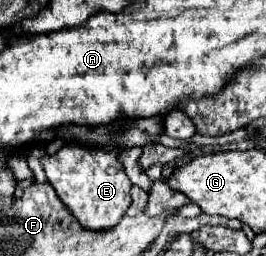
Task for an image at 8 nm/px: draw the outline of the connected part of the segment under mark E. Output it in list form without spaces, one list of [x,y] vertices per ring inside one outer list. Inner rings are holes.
[[[65,145],[55,155],[43,155],[41,165],[47,181],[71,215],[91,231],[107,231],[121,221],[131,205],[131,181],[115,153],[87,151],[77,145]]]

